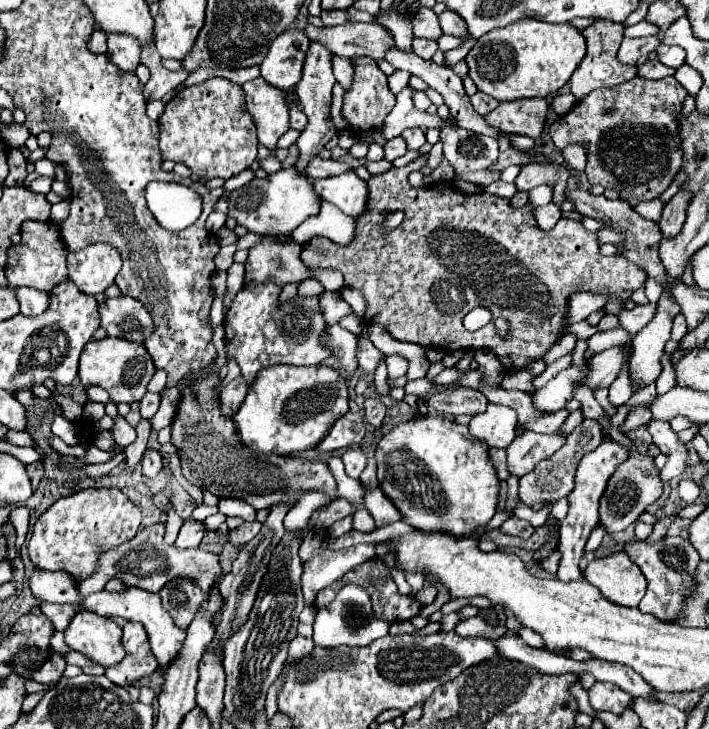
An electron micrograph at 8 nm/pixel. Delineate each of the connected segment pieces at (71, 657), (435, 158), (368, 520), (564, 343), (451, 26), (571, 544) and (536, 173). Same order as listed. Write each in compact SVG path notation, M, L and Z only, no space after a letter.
M69 651L63 655L65 661L69 661L69 665L79 665L79 667L97 667L97 663L93 663L93 659L85 659L85 655L81 655L79 651Z
M438 141L435 145L432 146L432 149L429 152L429 163L427 166L431 170L434 170L441 162L441 159L443 157L442 147L443 144L441 141Z
M355 511L353 513L353 527L357 531L363 531L363 533L369 533L375 529L375 523L373 523L373 517L369 515L369 511Z
M565 333L565 335L563 335L559 341L555 341L553 347L543 355L543 363L545 363L545 365L551 365L551 363L555 363L557 359L569 355L569 353L573 351L573 347L575 347L575 341L577 341L575 335Z
M445 9L445 11L439 15L439 21L441 21L443 33L447 33L447 35L465 35L465 33L467 33L465 21L463 21L461 15L457 15L455 11Z
M603 441L593 453L585 455L577 467L577 481L575 481L575 489L569 495L569 515L561 521L559 527L559 545L557 549L561 551L561 563L559 563L559 571L557 571L557 579L559 581L573 581L573 579L583 579L583 573L579 569L579 559L583 555L589 531L597 525L599 515L597 515L597 503L601 499L601 495L605 493L605 483L609 483L609 479L613 477L613 471L617 471L617 467L629 457L627 449L623 449L621 445L617 445L615 441Z
M531 163L521 167L521 173L515 179L515 185L519 191L529 191L537 185L551 185L555 189L555 203L563 203L565 201L565 187L567 187L567 179L569 179L569 169L565 165L557 165L557 163Z

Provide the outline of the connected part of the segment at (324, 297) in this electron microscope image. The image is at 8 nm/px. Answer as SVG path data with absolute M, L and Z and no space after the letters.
M321 293L319 295L319 307L321 307L321 315L327 323L339 323L339 319L343 315L349 315L351 313L351 307L349 303L345 303L345 299L341 297L341 293Z

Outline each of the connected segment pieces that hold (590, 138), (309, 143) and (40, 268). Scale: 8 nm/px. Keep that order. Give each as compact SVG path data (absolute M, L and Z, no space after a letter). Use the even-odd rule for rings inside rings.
M633 77L617 87L591 91L549 127L549 135L559 149L565 149L567 143L585 145L585 173L591 185L615 189L631 205L651 201L661 197L681 169L677 115L685 95L685 87L675 77L657 81Z
M311 43L307 59L305 59L305 67L303 67L303 79L297 83L295 93L301 101L301 107L305 111L305 115L309 117L307 127L303 129L301 137L297 139L297 149L299 149L299 157L295 163L295 169L299 175L305 175L305 165L309 165L309 159L317 157L319 151L327 145L327 141L331 139L333 133L337 133L335 125L331 123L331 115L329 115L329 107L331 107L331 89L335 85L335 77L333 77L333 69L331 69L331 51L327 47L323 47L321 43Z
M25 221L21 227L23 243L9 249L9 261L5 265L5 273L11 287L35 287L39 291L49 293L57 283L67 279L67 261L65 261L65 247L59 237L59 229L49 223L39 221Z

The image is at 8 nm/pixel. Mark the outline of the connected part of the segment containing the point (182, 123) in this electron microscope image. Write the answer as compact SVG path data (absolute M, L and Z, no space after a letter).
M213 77L213 79L207 79L207 81L199 83L199 85L191 85L191 87L181 89L181 91L165 105L165 111L163 111L163 115L159 117L159 147L161 147L163 159L171 159L171 161L175 161L175 163L187 165L197 179L213 179L213 177L231 179L231 177L239 175L243 169L247 169L247 167L257 159L257 147L259 147L259 141L257 141L257 125L253 123L253 117L249 115L249 111L243 109L243 105L245 105L243 87L237 85L237 83L233 83L233 81L227 81L227 79L223 79L223 77Z

